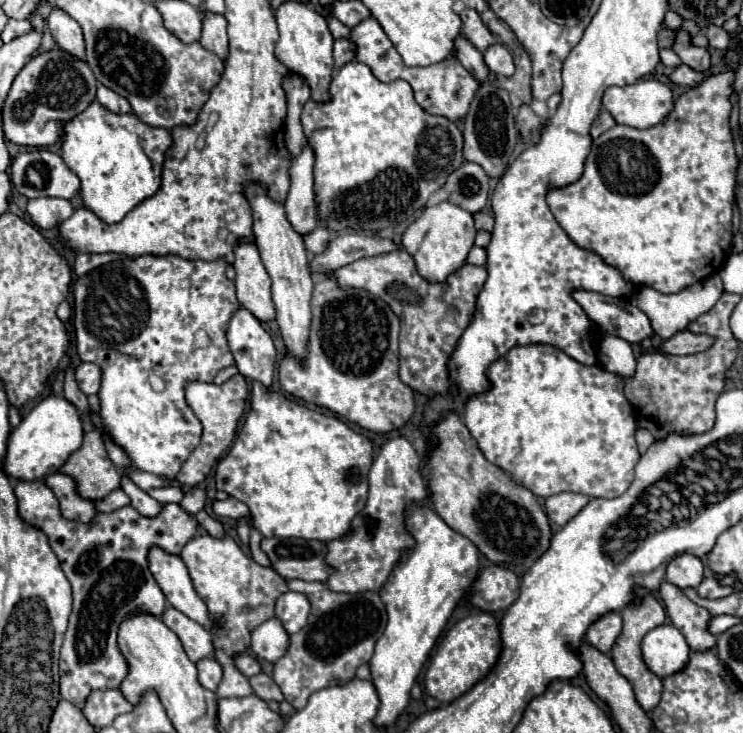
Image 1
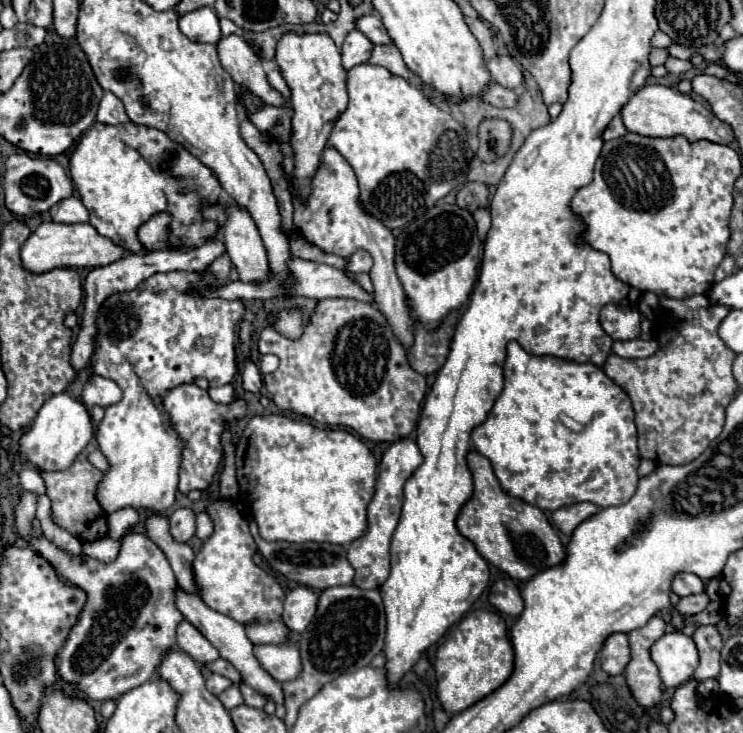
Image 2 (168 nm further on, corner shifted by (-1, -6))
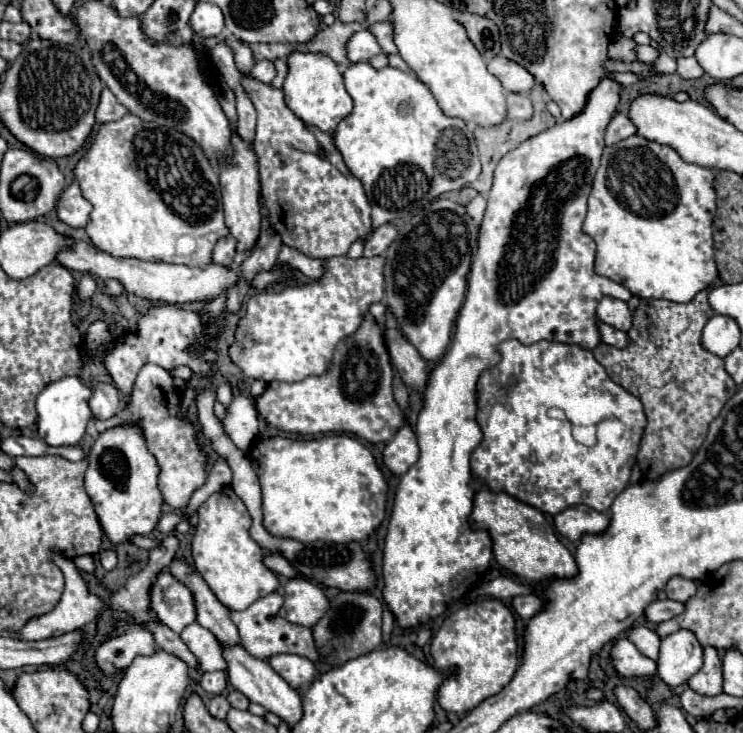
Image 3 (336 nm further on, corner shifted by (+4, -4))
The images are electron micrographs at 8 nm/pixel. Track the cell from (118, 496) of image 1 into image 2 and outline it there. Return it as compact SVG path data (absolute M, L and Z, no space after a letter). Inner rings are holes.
M122 507L108 515L108 537L120 539L126 531L130 531L140 521L138 513L132 507Z

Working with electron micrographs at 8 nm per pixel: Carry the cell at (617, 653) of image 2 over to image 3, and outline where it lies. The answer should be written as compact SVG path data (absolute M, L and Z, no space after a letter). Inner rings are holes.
M619 639L611 651L613 665L623 677L651 677L657 673L657 663L637 651L629 639Z

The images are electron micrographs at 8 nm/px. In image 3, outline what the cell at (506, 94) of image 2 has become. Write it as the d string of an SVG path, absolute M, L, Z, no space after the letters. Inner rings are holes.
M509 93L507 95L507 113L511 119L521 119L529 121L533 117L533 103L527 95L519 93Z

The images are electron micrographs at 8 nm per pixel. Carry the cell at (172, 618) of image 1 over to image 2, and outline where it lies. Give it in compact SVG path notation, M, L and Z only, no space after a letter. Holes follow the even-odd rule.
M182 621L176 629L176 645L186 651L196 663L204 665L204 663L212 663L216 661L218 649L188 621Z

